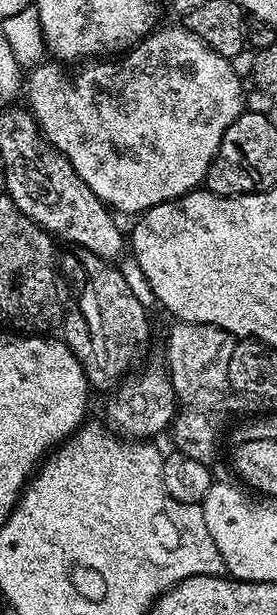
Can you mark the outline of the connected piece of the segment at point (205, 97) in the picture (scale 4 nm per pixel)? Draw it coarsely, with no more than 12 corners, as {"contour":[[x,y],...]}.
{"contour":[[184,25],[32,67],[45,141],[118,215],[204,183],[247,102]]}

